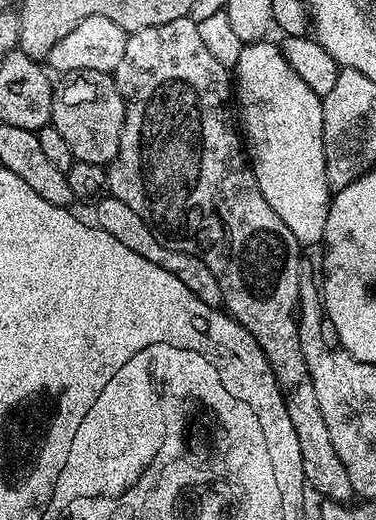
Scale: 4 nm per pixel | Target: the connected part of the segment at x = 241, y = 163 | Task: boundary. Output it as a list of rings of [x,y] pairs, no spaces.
[[[187,16],[180,20],[168,20],[168,24],[156,24],[152,28],[140,28],[133,31],[124,44],[124,56],[112,73],[116,88],[126,105],[126,115],[124,116],[124,128],[120,132],[118,155],[108,167],[109,193],[113,197],[124,200],[124,204],[128,204],[128,208],[132,208],[132,212],[136,212],[136,216],[140,216],[140,220],[144,220],[144,224],[150,227],[150,231],[156,236],[160,245],[181,254],[190,254],[193,258],[199,258],[204,264],[208,264],[208,268],[216,275],[218,283],[222,285],[222,301],[225,309],[231,315],[237,316],[242,326],[248,328],[248,332],[252,332],[252,336],[260,344],[260,348],[276,376],[276,384],[284,396],[284,408],[288,408],[292,428],[296,428],[296,440],[300,440],[300,460],[304,468],[307,487],[311,491],[314,489],[316,493],[323,494],[321,496],[323,499],[331,502],[349,503],[355,497],[352,480],[348,480],[348,472],[344,469],[344,464],[336,453],[331,434],[328,433],[328,424],[324,424],[324,416],[320,416],[320,404],[316,404],[316,388],[312,388],[312,376],[308,372],[308,364],[304,364],[304,355],[300,348],[300,337],[297,332],[298,285],[300,284],[300,264],[304,261],[304,254],[301,254],[303,251],[300,249],[296,236],[292,236],[292,232],[288,232],[288,228],[284,225],[284,220],[280,220],[280,216],[276,216],[276,212],[272,212],[268,200],[264,200],[264,192],[260,192],[260,188],[256,184],[256,176],[248,161],[248,154],[244,149],[243,139],[240,137],[235,115],[234,118],[230,115],[230,106],[232,110],[231,71],[224,64],[220,64],[220,60],[216,60],[212,56],[212,52],[208,52],[208,47],[204,45],[204,39],[200,36],[198,23]]]

